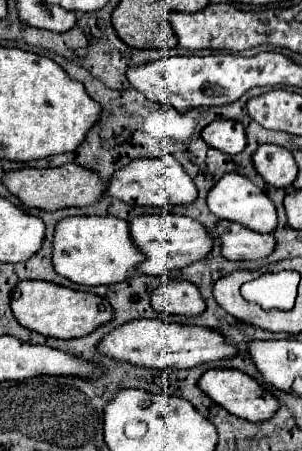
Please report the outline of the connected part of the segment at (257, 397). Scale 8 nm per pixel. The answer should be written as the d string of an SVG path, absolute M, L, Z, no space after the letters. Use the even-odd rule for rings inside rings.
M217 368L217 370L207 370L197 386L217 404L221 404L227 412L233 412L239 418L251 420L251 422L259 422L259 420L269 420L277 408L279 402L271 396L271 392L267 392L265 388L261 388L253 378L249 378L247 374L239 372L239 370L231 370L231 368Z

